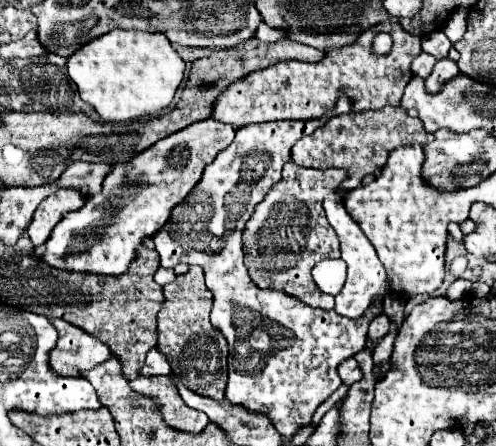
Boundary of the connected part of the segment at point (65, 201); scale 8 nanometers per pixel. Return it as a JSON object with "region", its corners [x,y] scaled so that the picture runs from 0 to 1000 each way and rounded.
{"region":[[[133,424],[93,442],[77,460],[77,469],[73,469],[69,487],[65,487],[65,500],[56,509],[56,527],[65,536],[65,549],[69,554],[89,549],[89,540],[101,531],[105,513],[117,504],[125,482],[133,482],[141,473],[153,473],[157,464],[169,460],[169,451],[173,446],[161,433],[133,428]]]}

